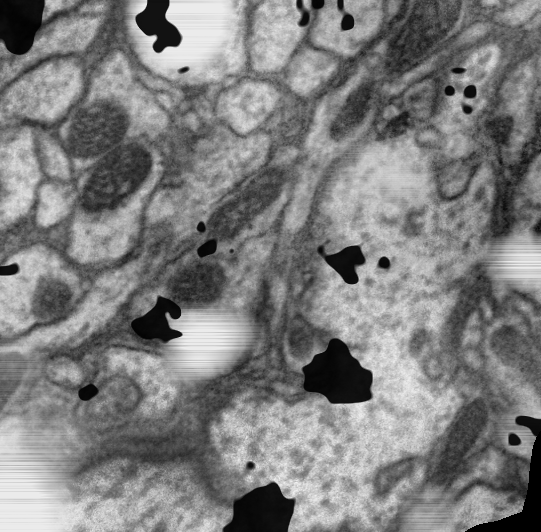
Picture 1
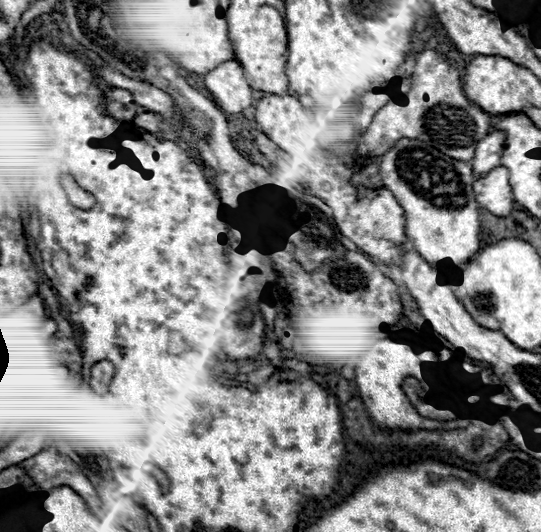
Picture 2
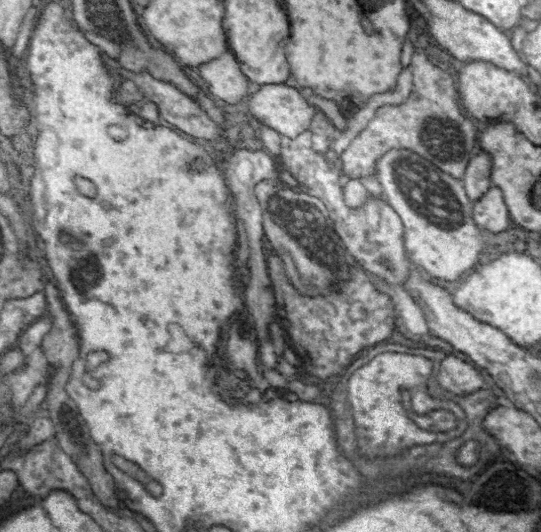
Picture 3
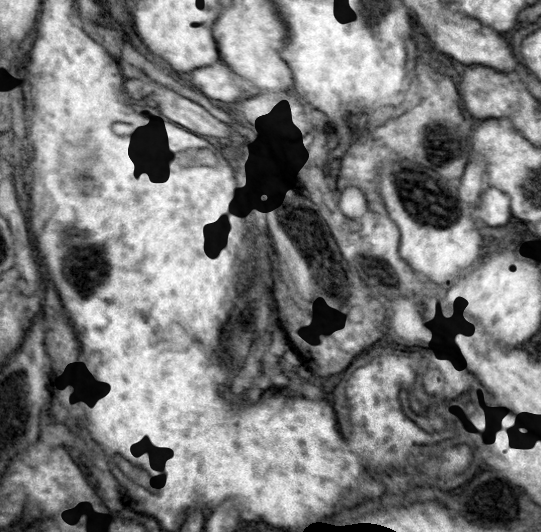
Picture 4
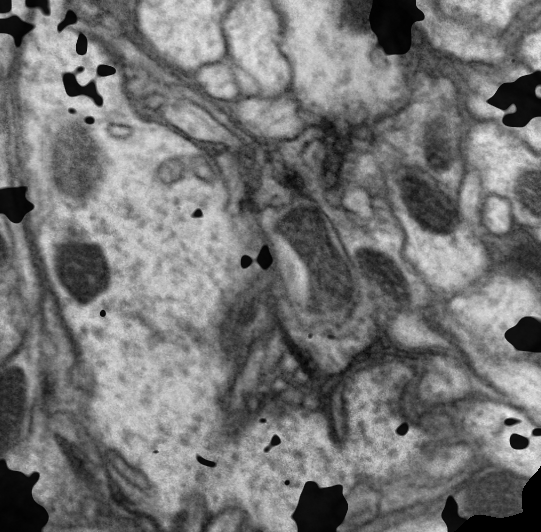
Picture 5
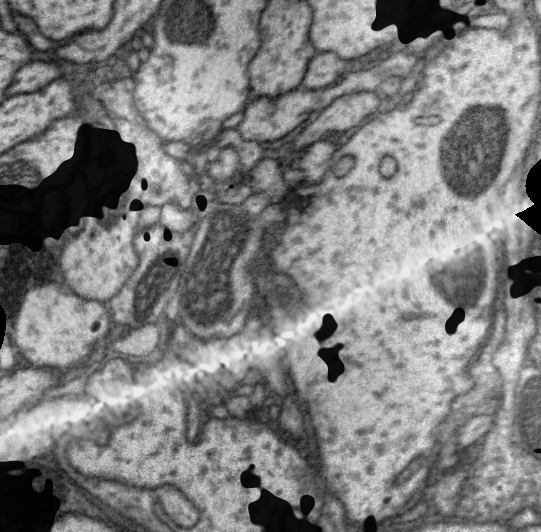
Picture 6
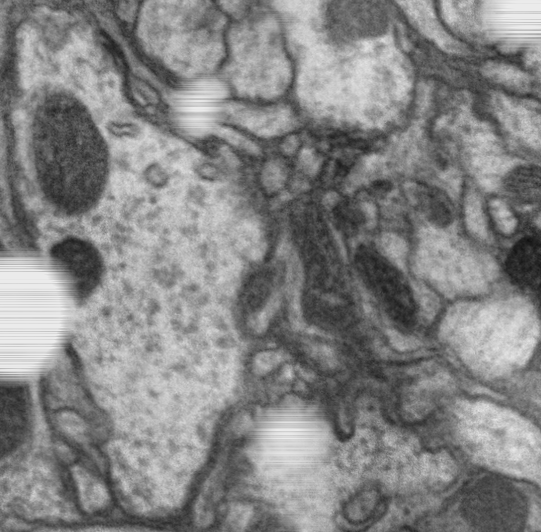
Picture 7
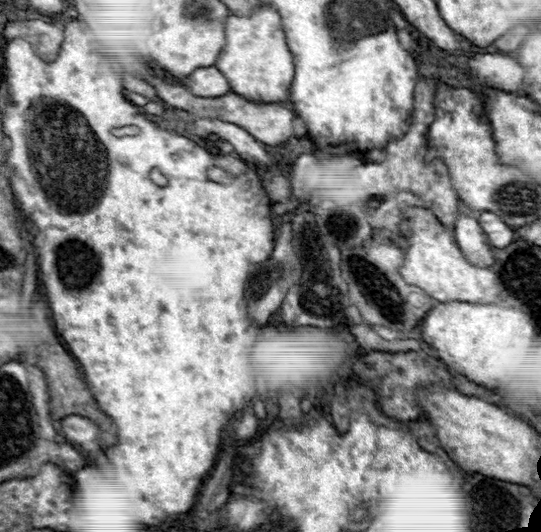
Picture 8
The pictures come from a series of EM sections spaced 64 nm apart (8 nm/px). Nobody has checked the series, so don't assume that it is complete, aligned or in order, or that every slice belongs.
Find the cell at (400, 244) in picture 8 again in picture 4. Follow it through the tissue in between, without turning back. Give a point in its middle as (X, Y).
(375, 204)

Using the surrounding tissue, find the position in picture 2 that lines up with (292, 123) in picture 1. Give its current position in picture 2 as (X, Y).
(246, 135)

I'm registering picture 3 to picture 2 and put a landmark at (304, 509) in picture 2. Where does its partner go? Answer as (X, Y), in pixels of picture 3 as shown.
(297, 512)

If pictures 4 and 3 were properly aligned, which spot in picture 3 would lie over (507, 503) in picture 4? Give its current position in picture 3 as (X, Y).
(515, 493)

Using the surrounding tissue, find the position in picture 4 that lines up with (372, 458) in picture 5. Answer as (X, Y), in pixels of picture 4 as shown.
(374, 451)

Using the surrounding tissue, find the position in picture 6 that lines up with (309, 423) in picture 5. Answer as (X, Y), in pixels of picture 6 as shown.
(221, 429)

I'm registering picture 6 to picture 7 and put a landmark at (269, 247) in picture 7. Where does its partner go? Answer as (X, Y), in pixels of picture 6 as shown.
(270, 252)

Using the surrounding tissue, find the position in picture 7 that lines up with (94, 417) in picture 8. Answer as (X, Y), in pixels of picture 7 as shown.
(89, 412)

